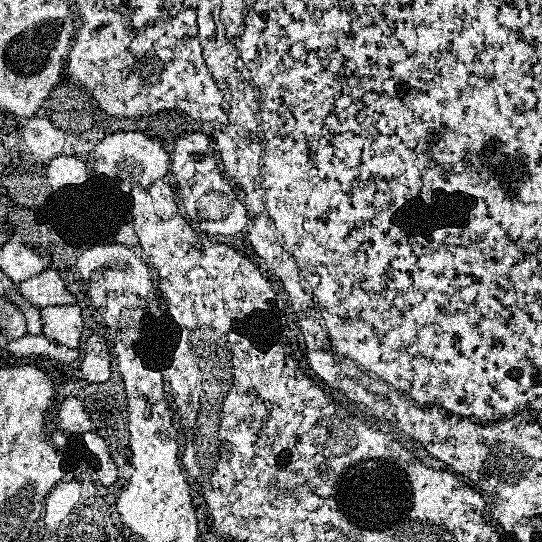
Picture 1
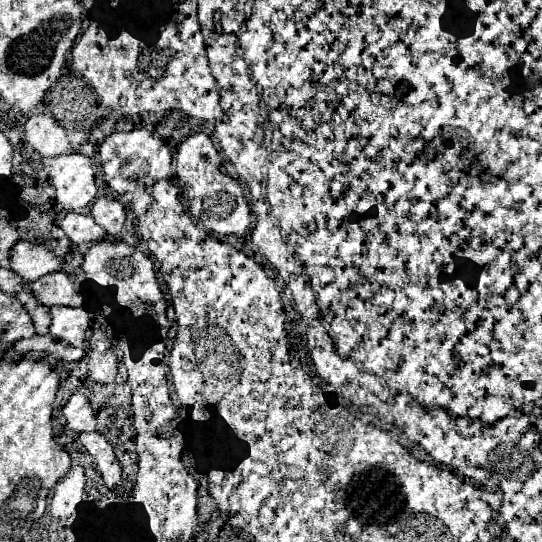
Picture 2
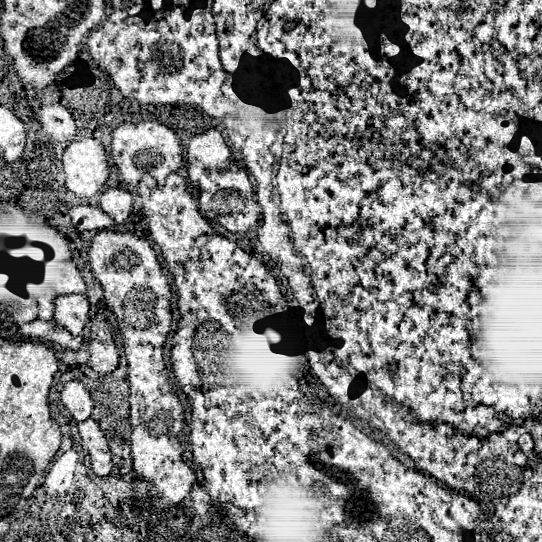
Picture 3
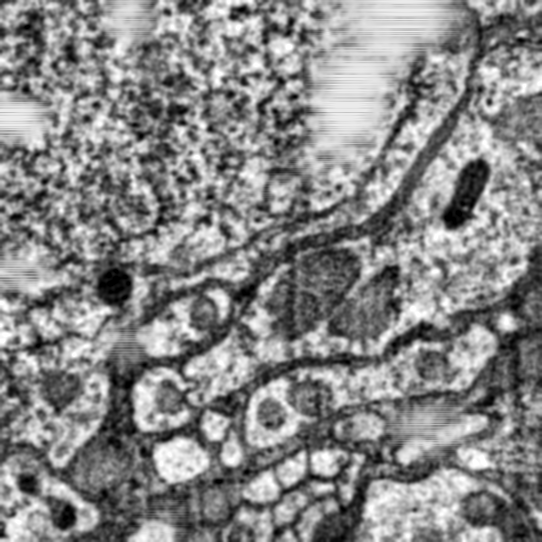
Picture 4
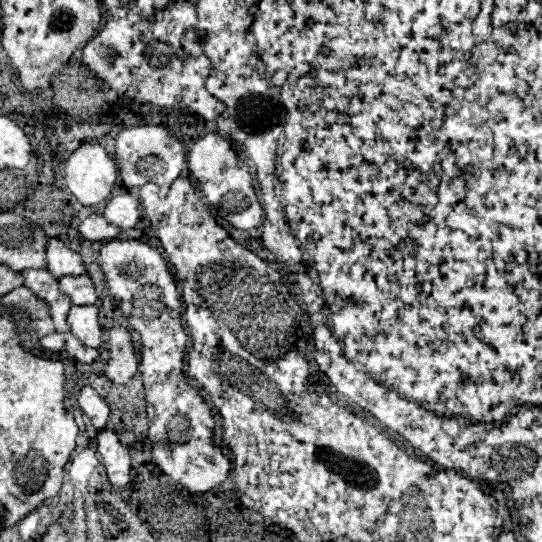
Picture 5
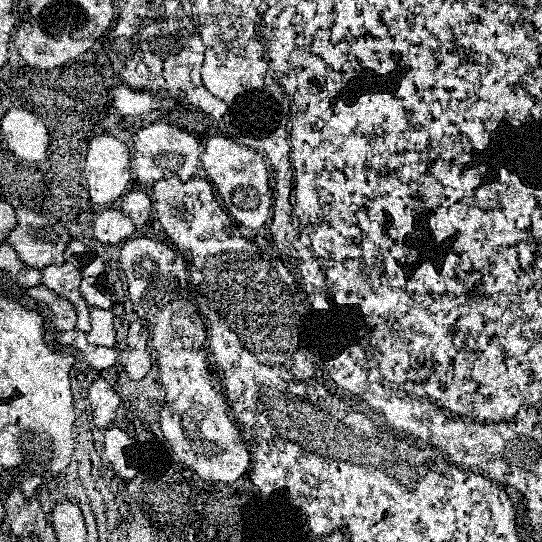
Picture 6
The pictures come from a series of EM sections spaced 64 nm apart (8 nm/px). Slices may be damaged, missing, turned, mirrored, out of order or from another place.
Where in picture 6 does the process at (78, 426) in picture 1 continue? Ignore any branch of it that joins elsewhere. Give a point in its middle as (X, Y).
(104, 399)

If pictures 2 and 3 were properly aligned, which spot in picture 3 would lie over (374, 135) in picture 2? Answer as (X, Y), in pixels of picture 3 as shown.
(382, 141)

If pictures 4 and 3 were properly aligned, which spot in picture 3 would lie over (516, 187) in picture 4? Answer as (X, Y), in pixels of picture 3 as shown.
(336, 521)

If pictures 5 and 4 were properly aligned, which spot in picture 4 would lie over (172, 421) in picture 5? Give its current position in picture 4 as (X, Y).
(423, 367)

